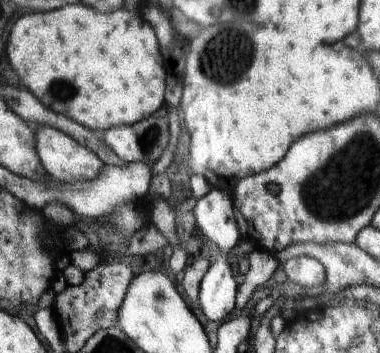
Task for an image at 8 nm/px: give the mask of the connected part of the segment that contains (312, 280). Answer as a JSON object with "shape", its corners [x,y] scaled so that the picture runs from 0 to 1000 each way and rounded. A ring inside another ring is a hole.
{"shape":[[[761,728],[745,742],[745,759],[755,793],[824,816],[824,810],[850,810],[858,796],[855,756],[818,728]]]}

